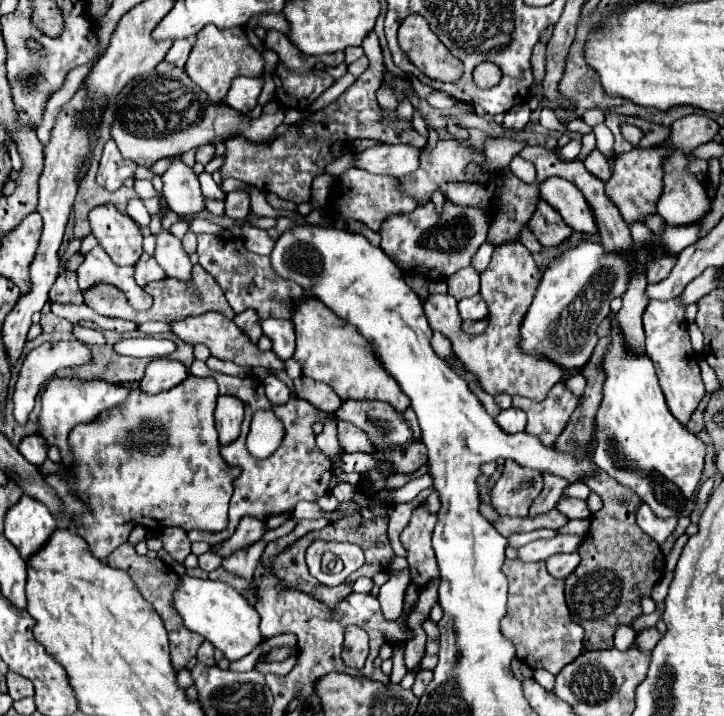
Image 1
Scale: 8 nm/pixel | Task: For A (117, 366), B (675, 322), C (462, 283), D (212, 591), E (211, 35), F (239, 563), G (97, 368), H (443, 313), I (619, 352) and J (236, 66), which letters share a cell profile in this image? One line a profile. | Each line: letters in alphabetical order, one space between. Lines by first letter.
A G
B
C
D
E J
F
H
I

